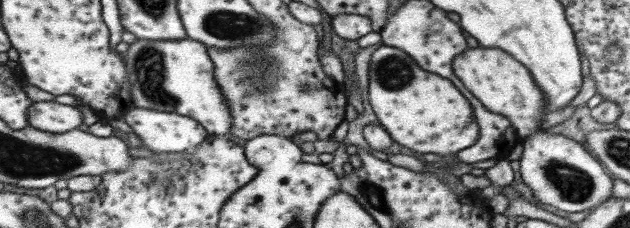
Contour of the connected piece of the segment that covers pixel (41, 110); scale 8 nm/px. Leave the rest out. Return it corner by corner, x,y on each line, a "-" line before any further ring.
36,101
28,106
28,126
51,134
76,129
82,123
82,114
74,106
50,101

